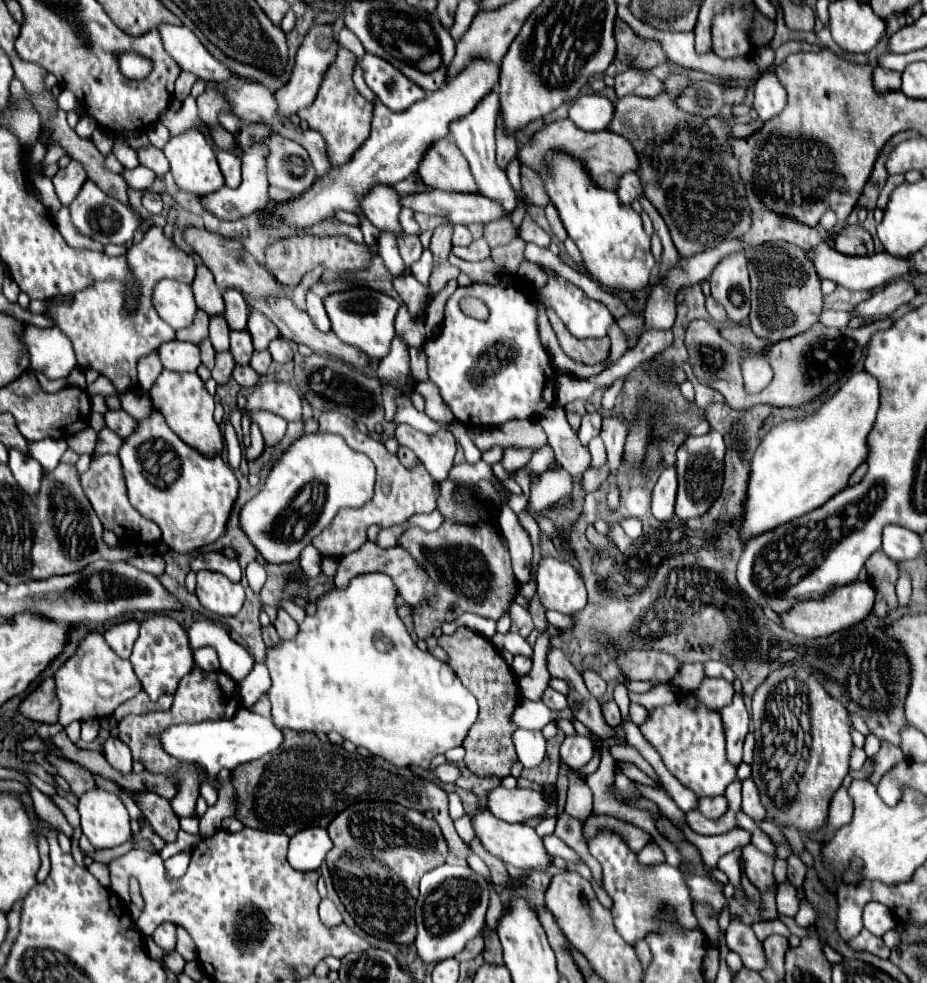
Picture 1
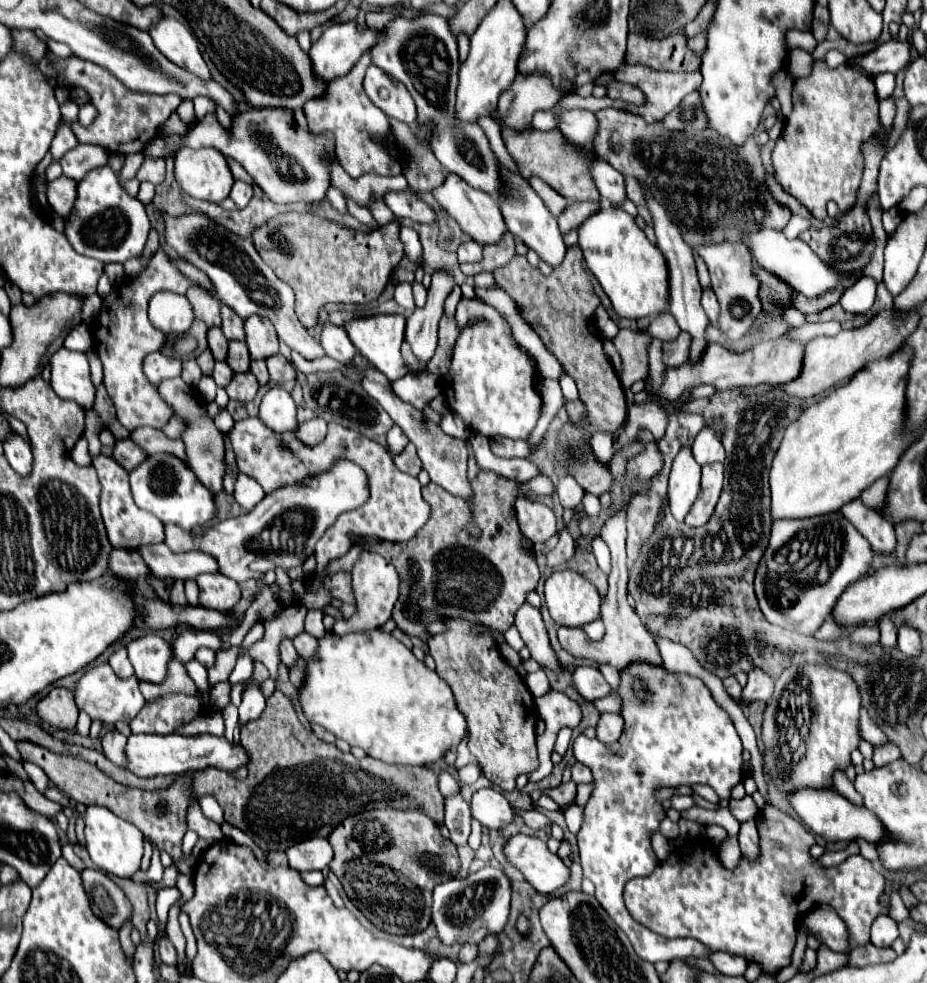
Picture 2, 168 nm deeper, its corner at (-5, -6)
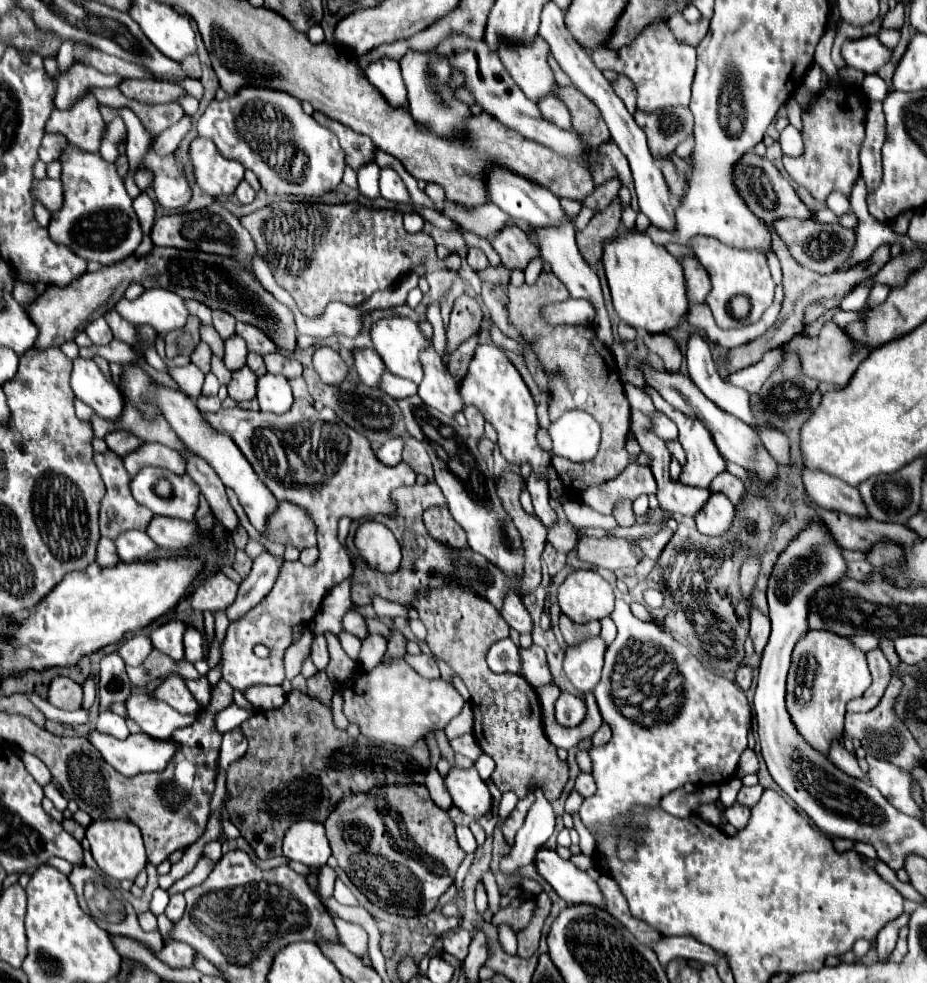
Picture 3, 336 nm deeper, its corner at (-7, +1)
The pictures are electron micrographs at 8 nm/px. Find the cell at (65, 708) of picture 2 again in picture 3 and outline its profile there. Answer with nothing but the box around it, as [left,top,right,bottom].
[49,678,81,710]

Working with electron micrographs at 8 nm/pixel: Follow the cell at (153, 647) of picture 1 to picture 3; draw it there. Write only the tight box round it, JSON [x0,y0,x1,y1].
[117,634,153,666]

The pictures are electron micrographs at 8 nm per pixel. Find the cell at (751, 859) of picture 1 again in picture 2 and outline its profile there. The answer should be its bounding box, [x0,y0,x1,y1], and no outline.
[739,819,759,861]

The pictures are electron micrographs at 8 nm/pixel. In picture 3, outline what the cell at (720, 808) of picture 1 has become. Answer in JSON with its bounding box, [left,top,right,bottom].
[737,784,763,806]

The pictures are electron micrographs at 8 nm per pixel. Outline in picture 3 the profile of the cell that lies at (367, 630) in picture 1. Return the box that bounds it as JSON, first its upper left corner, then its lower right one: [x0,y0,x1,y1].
[343,660,463,746]

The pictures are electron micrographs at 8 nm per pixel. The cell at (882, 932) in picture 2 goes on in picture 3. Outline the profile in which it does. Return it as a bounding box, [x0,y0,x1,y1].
[877,914,909,962]

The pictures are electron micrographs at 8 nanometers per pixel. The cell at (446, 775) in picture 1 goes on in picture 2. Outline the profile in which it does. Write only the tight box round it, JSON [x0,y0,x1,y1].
[457,765,479,785]

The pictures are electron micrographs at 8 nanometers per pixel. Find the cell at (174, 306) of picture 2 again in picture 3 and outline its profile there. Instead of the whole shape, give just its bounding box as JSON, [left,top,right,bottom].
[115,288,189,334]

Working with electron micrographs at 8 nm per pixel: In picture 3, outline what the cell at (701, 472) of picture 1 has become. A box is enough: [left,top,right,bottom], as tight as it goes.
[695,494,733,536]

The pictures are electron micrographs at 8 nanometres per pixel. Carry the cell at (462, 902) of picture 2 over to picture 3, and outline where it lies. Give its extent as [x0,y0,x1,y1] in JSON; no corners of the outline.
[501,790,555,876]

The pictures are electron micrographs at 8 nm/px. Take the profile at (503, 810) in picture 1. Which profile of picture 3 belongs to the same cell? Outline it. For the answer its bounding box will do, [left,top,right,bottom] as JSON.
[443,768,491,818]

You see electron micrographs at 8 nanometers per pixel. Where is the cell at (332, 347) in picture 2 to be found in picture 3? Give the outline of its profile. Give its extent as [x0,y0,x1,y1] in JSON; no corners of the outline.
[353,350,385,388]

